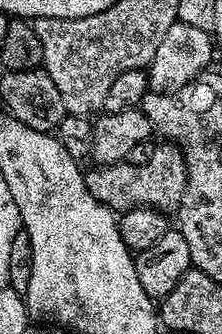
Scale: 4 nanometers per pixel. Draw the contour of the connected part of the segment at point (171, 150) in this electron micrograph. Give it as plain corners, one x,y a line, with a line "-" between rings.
168,141
160,145
154,146
151,158
143,165
131,165
126,161
90,166
91,169
85,171
85,184
91,189
91,197
110,207
114,213
124,213
136,207
154,207
169,213
180,207
187,185
185,152

